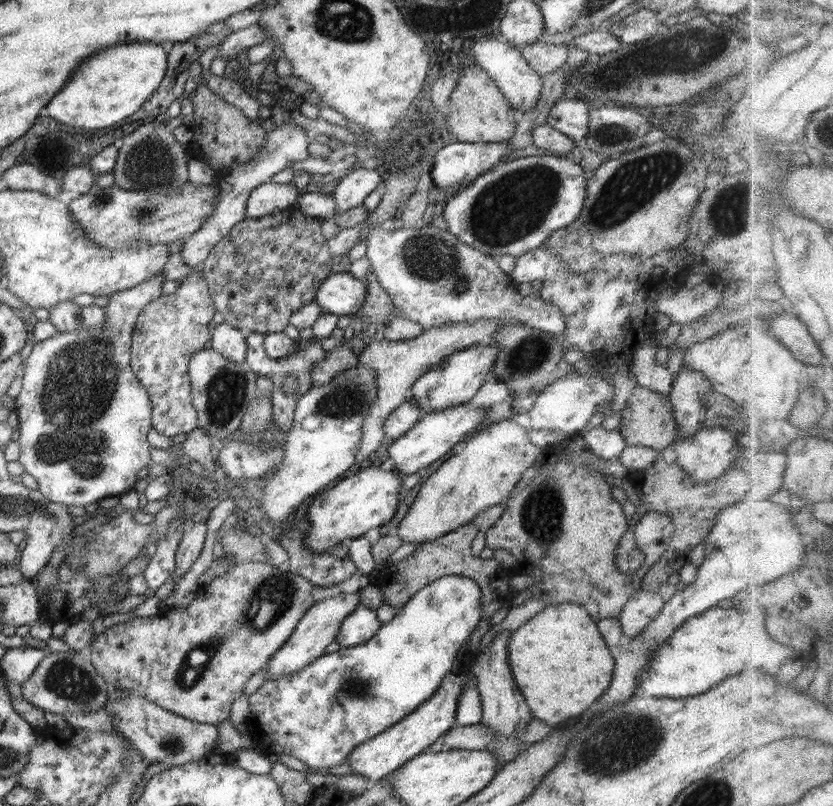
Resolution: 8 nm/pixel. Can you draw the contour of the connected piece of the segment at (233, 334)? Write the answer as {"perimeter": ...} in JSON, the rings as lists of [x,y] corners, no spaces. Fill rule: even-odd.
{"perimeter":[[[226,322],[217,324],[211,329],[211,347],[234,362],[242,362],[247,353],[245,337],[243,331],[235,329]]]}

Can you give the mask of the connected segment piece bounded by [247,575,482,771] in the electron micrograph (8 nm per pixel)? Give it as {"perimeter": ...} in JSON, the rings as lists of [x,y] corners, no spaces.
{"perimeter":[[[449,575],[448,577],[434,580],[428,586],[424,586],[402,609],[399,609],[393,621],[384,623],[376,633],[376,636],[369,639],[366,643],[361,643],[359,646],[349,647],[348,649],[340,648],[338,652],[320,656],[313,664],[305,666],[302,670],[292,674],[285,674],[274,680],[266,679],[262,686],[249,697],[250,714],[247,723],[250,728],[251,739],[257,745],[270,746],[275,753],[290,754],[290,756],[298,758],[300,762],[304,762],[306,769],[313,771],[326,771],[328,767],[342,764],[358,745],[364,744],[364,742],[374,738],[377,734],[388,730],[394,724],[407,718],[438,690],[444,677],[456,668],[456,656],[460,654],[460,651],[464,650],[466,642],[472,636],[471,634],[476,631],[482,619],[481,615],[482,592],[475,580],[459,575]]]}

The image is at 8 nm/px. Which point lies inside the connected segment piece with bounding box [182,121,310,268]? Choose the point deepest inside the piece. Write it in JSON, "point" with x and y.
{"point":[286,144]}

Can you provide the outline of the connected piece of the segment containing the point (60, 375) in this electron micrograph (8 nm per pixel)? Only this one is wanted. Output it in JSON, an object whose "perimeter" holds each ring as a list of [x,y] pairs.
{"perimeter":[[[158,273],[138,286],[111,294],[103,308],[103,326],[76,333],[58,332],[34,345],[26,358],[20,372],[22,390],[15,397],[21,446],[18,462],[36,479],[38,490],[46,500],[68,507],[85,507],[106,496],[121,496],[139,481],[137,473],[152,464],[151,446],[146,438],[152,428],[152,403],[130,364],[131,334],[137,316],[162,294],[164,280],[162,273]]]}

